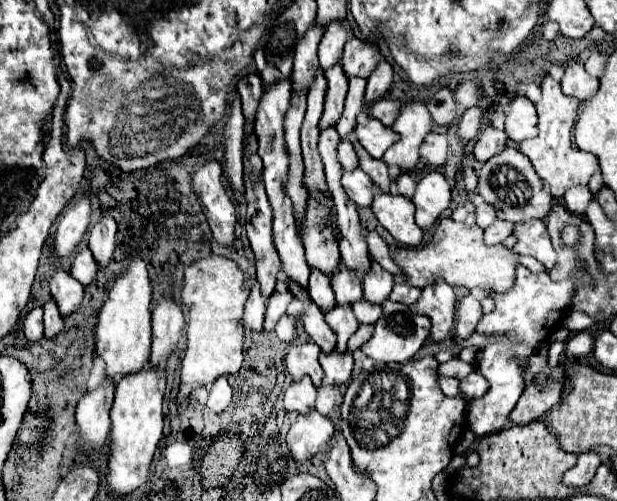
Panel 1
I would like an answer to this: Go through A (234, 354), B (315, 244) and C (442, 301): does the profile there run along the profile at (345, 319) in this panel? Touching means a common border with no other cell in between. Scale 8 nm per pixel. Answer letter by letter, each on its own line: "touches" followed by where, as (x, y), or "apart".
A: apart
B: apart
C: apart

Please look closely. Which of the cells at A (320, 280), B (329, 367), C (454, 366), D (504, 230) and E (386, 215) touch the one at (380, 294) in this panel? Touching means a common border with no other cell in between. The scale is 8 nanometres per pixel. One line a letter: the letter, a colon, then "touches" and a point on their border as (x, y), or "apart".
A: apart
B: apart
C: apart
D: apart
E: apart

